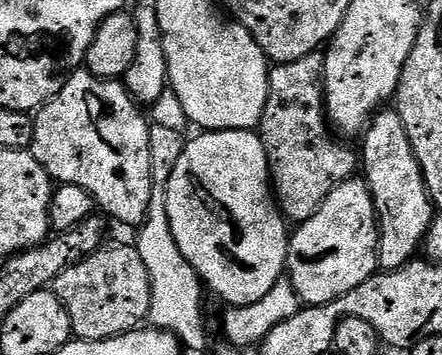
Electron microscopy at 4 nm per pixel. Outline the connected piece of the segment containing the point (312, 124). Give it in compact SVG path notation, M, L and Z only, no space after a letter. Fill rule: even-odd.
M320 51L269 69L269 93L261 115L259 135L269 159L269 175L277 206L289 222L311 218L327 194L344 180L354 179L356 172L353 171L359 168L358 153L333 141L334 133L325 110L324 78L325 57Z

